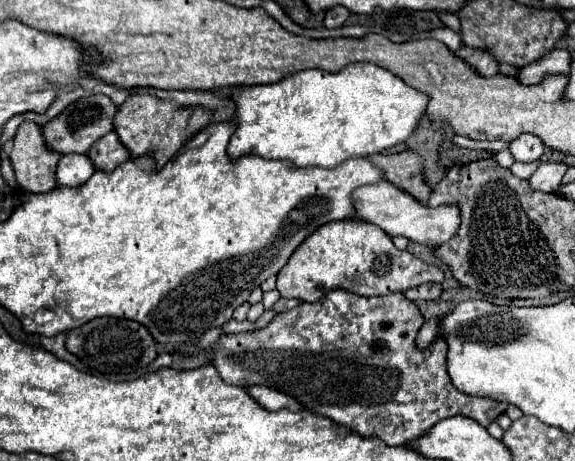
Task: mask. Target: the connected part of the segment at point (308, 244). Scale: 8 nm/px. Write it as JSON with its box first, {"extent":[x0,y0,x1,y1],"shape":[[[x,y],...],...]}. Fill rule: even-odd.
{"extent":[277,218,445,302],"shape":[[[353,218],[323,224],[315,234],[307,236],[277,274],[277,290],[283,298],[315,302],[335,288],[345,288],[361,296],[383,296],[389,292],[405,292],[407,288],[421,286],[425,282],[443,282],[443,278],[445,274],[441,268],[429,266],[411,252],[395,248],[383,230]]]}

